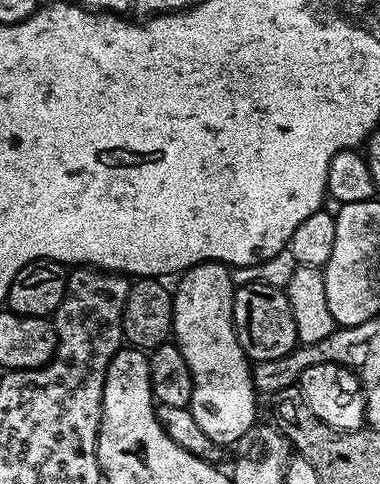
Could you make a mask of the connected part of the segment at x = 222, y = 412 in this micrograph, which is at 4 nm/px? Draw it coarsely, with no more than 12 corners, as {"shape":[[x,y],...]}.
{"shape":[[185,269],[172,337],[190,406],[213,446],[257,424],[258,394],[232,324],[232,269]]}

